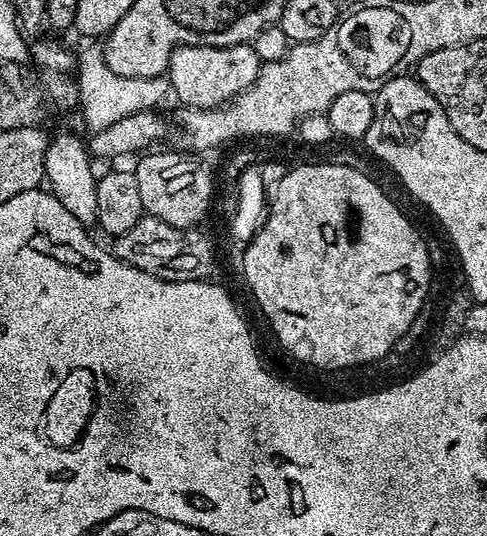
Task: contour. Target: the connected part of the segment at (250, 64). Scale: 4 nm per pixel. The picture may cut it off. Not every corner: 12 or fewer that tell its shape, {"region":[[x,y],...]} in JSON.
{"region":[[252,43],[177,45],[166,71],[187,106],[216,109],[260,77]]}

